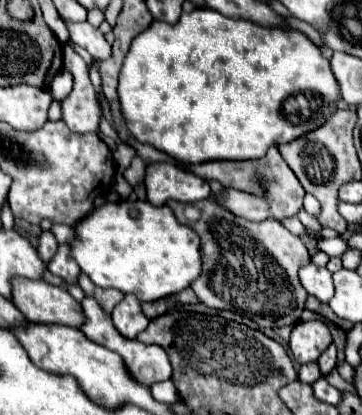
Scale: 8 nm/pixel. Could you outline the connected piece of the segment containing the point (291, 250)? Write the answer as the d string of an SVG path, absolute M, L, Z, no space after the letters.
M213 197L197 201L201 213L197 221L185 217L185 203L167 201L165 205L201 239L203 269L191 283L191 289L203 305L239 313L253 319L259 327L291 327L301 319L307 291L299 283L297 271L309 263L309 251L301 237L289 233L277 219L253 223L235 217Z

